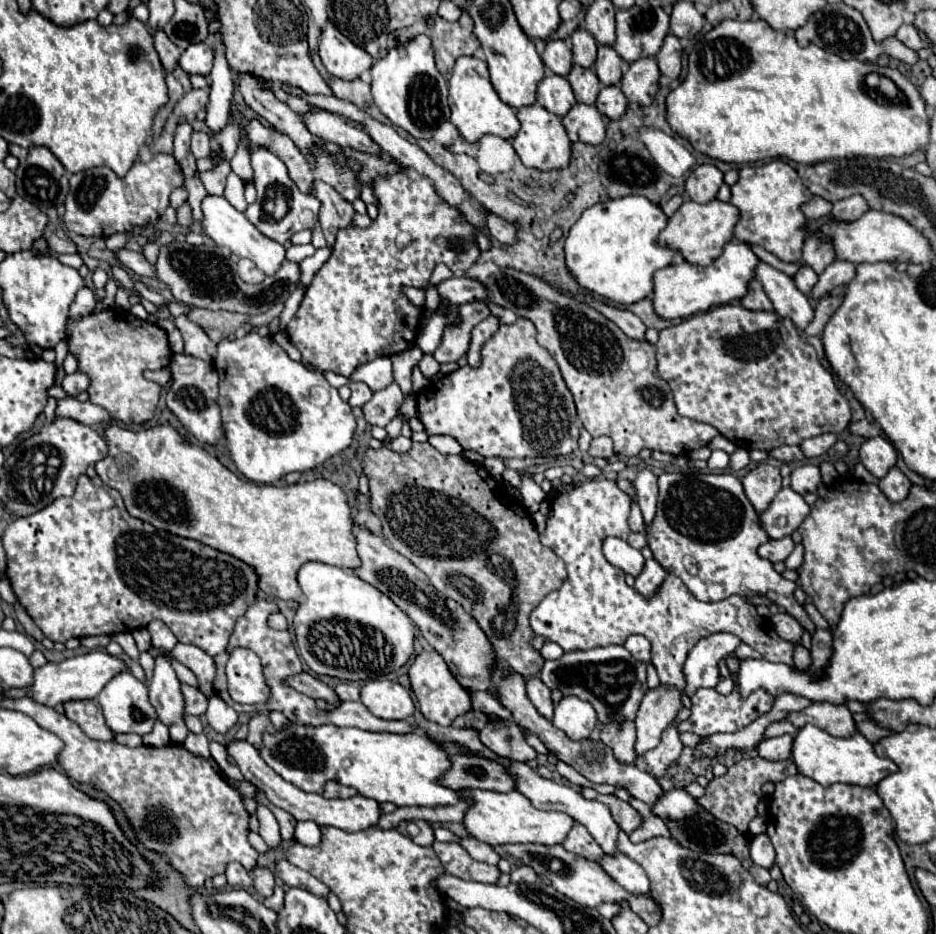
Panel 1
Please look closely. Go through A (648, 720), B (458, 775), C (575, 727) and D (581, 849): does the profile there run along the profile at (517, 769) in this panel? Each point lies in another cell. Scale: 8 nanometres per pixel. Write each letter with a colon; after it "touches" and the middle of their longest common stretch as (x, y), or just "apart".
A: apart
B: touches (506, 771)
C: apart
D: touches (590, 834)

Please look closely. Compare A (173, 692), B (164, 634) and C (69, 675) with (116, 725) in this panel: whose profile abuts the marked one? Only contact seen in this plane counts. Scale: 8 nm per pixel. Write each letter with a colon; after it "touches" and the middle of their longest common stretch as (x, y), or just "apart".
A: touches (150, 702)
B: apart
C: touches (109, 680)

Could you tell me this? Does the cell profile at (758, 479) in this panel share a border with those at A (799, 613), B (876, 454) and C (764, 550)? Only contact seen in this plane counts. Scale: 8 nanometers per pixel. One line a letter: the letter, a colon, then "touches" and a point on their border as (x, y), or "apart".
A: touches (747, 496)
B: apart
C: apart

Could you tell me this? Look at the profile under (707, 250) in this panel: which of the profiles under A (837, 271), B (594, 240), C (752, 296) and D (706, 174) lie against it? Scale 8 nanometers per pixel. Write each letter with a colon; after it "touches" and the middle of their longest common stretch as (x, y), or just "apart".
A: apart
B: touches (665, 246)
C: apart
D: touches (699, 202)

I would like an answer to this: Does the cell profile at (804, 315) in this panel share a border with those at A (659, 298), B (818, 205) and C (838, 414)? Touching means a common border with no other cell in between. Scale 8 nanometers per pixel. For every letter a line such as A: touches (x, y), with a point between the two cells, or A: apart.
A: touches (754, 268)
B: apart
C: touches (788, 318)

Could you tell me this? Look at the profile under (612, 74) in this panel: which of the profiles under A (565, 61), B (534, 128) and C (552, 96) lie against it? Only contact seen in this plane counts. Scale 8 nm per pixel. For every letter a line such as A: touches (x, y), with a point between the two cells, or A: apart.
A: apart
B: apart
C: apart

